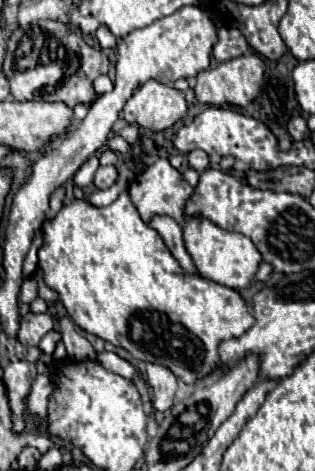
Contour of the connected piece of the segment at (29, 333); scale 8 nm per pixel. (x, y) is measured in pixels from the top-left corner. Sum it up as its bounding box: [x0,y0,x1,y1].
[17,312,53,346]

